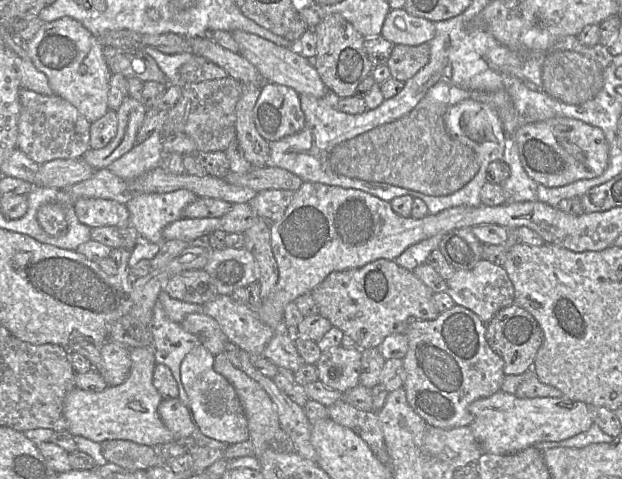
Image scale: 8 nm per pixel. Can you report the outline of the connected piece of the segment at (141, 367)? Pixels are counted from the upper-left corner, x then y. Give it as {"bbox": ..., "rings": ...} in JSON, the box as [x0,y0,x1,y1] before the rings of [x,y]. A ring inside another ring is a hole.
{"bbox":[63,347,176,448],"rings":[[[151,347],[131,348],[130,356],[130,374],[122,384],[108,386],[97,393],[74,388],[67,395],[63,414],[67,430],[73,436],[82,436],[97,443],[113,439],[130,440],[155,448],[176,440],[158,414],[163,398],[153,385],[156,360]]]}

